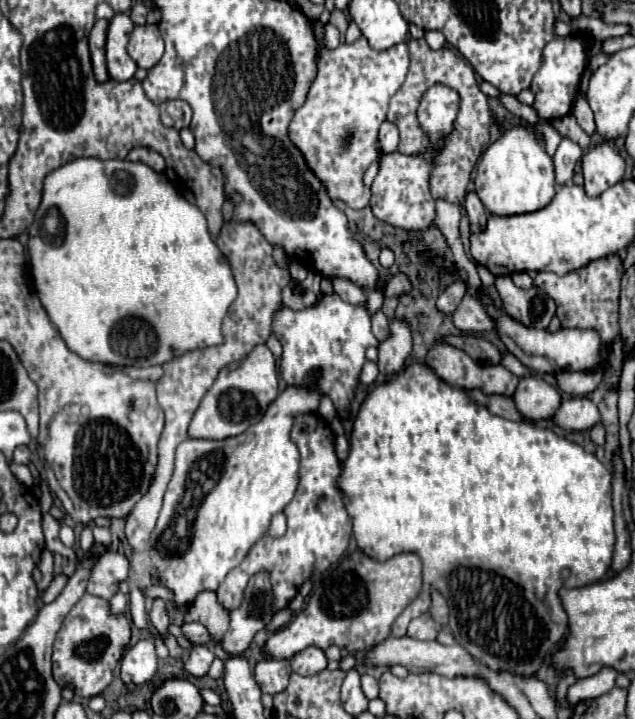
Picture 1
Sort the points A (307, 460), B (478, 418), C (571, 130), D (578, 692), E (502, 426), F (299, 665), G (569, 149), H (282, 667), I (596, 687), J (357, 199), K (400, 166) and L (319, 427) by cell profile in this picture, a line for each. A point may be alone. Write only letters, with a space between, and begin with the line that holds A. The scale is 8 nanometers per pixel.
A L
B E
C
D I
F
G
H
J
K

